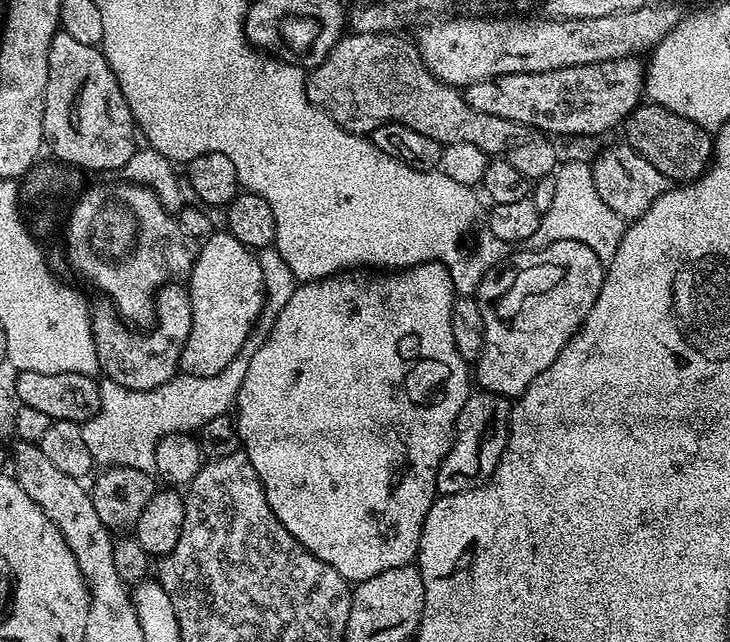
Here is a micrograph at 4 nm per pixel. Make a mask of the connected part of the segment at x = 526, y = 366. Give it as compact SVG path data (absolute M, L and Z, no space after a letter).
M554 242L545 248L516 250L490 269L474 293L482 310L484 327L482 354L474 361L475 383L477 380L483 391L519 398L530 382L534 382L542 370L552 365L554 358L558 358L568 340L580 329L586 314L590 314L590 306L594 306L598 298L598 290L602 290L605 271L605 261L600 260L598 254L582 242Z

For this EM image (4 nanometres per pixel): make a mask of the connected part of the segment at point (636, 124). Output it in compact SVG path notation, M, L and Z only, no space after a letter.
M651 102L636 105L622 125L623 132L628 147L642 154L642 158L646 158L646 162L650 162L650 166L654 166L654 170L661 172L669 182L698 179L714 155L714 136L709 129Z

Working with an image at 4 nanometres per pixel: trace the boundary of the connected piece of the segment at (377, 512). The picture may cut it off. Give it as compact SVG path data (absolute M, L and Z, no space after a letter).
M431 260L428 264L415 264L412 268L388 270L383 274L349 270L327 277L322 287L328 291L325 304L316 300L317 285L304 282L296 287L290 302L286 302L286 310L278 314L266 342L262 342L258 354L250 358L250 370L246 370L246 378L236 395L234 423L236 436L244 443L242 451L248 457L250 466L254 466L264 487L266 502L270 502L270 510L274 510L278 522L282 522L282 526L286 526L286 530L290 530L290 534L306 546L306 550L322 558L322 562L334 566L334 570L338 570L345 580L359 582L374 574L382 574L382 570L411 564L417 559L424 519L438 495L436 475L452 445L458 414L470 394L470 364L462 358L462 354L458 354L454 334L450 331L454 289L446 265Z

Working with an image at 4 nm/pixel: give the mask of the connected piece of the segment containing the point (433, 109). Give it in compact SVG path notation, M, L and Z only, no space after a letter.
M403 35L341 36L324 61L307 73L310 102L338 126L357 134L371 134L383 124L401 124L426 134L426 138L434 138L442 146L470 142L470 146L489 154L507 153L525 135L523 124L474 110L451 84L443 84L430 74L415 43L400 36Z

